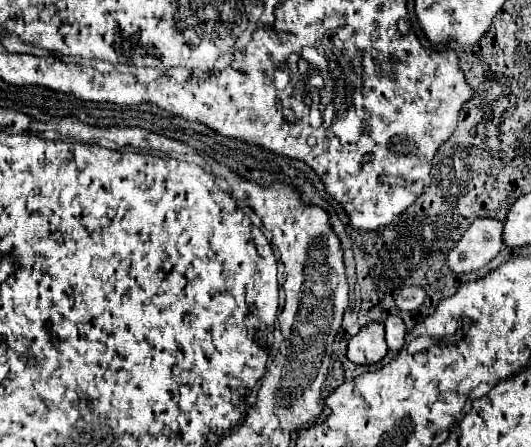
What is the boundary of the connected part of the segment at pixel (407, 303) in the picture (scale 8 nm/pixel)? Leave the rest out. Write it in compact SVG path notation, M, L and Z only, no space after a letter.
M407 286L401 290L401 294L397 296L395 304L399 310L417 310L425 300L425 290L423 288L417 288L417 286Z

